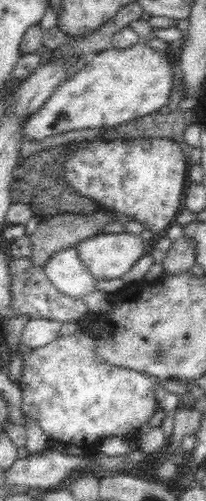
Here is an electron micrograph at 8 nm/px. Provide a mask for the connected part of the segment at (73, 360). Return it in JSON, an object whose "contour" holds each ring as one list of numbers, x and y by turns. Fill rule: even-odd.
{"contour":[[82,332,62,335,42,348,26,352,23,368,22,378,18,382,22,390,23,414,33,418,47,437,64,445,74,444,87,452,94,452,94,446,108,436,137,440,140,426,151,420,156,409,159,409,152,376,106,363,96,355,94,341]]}

